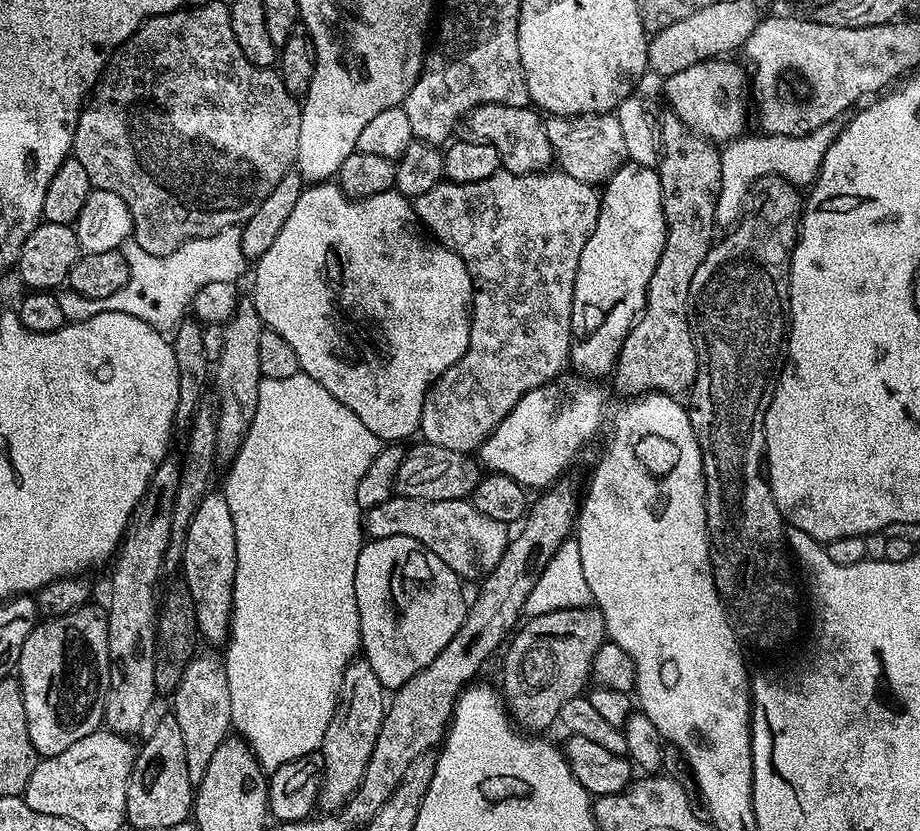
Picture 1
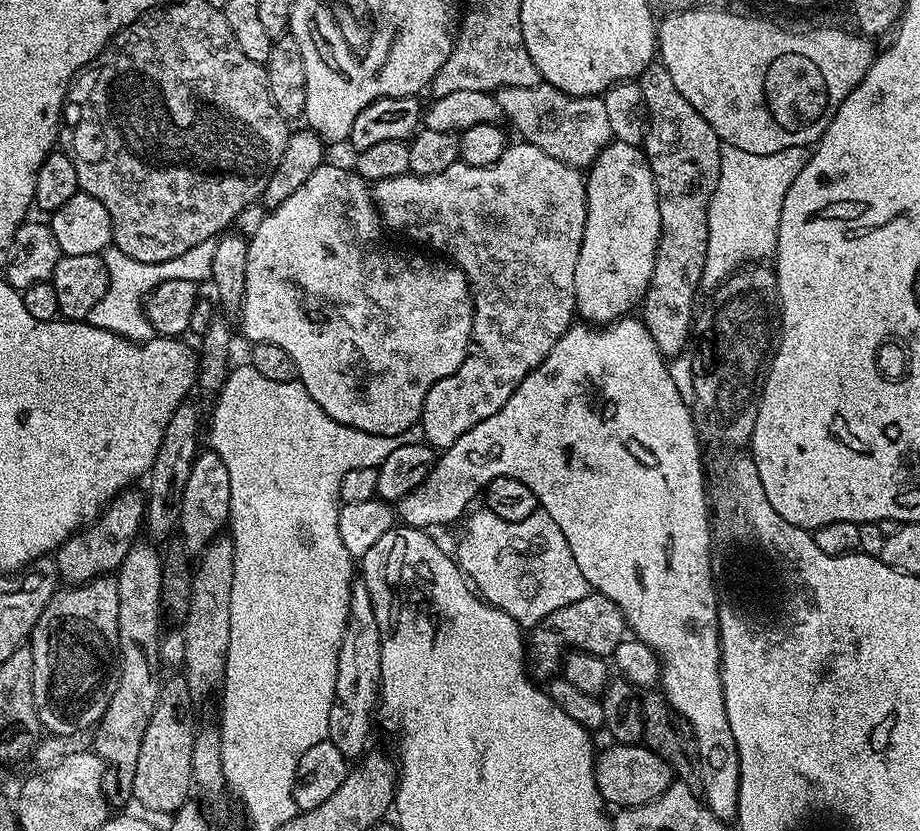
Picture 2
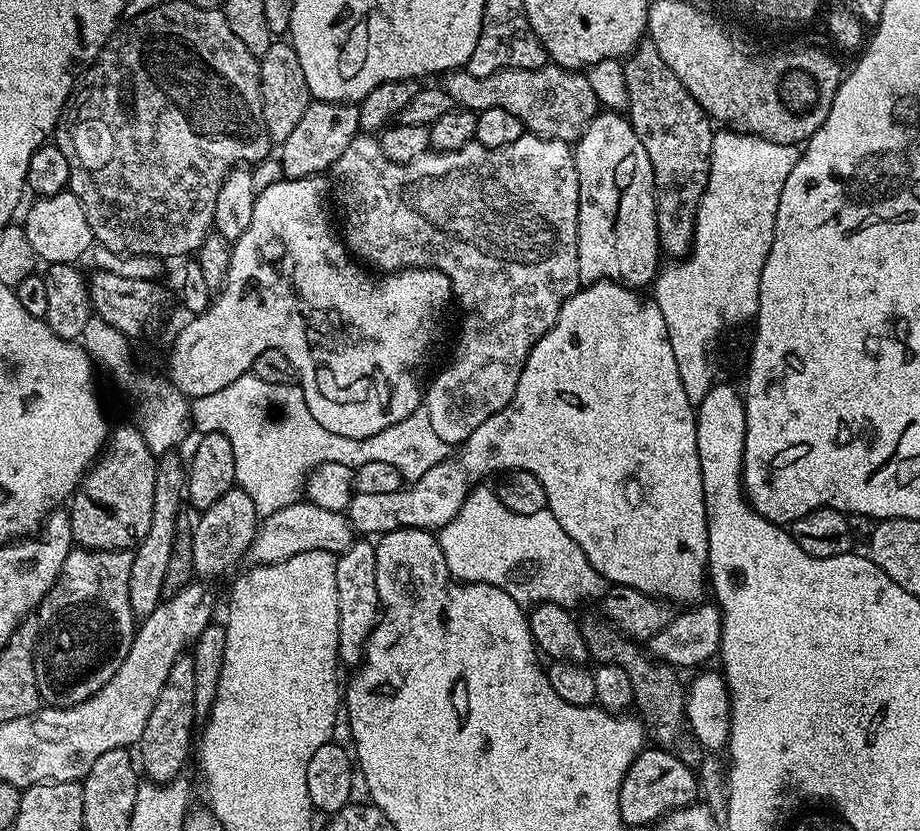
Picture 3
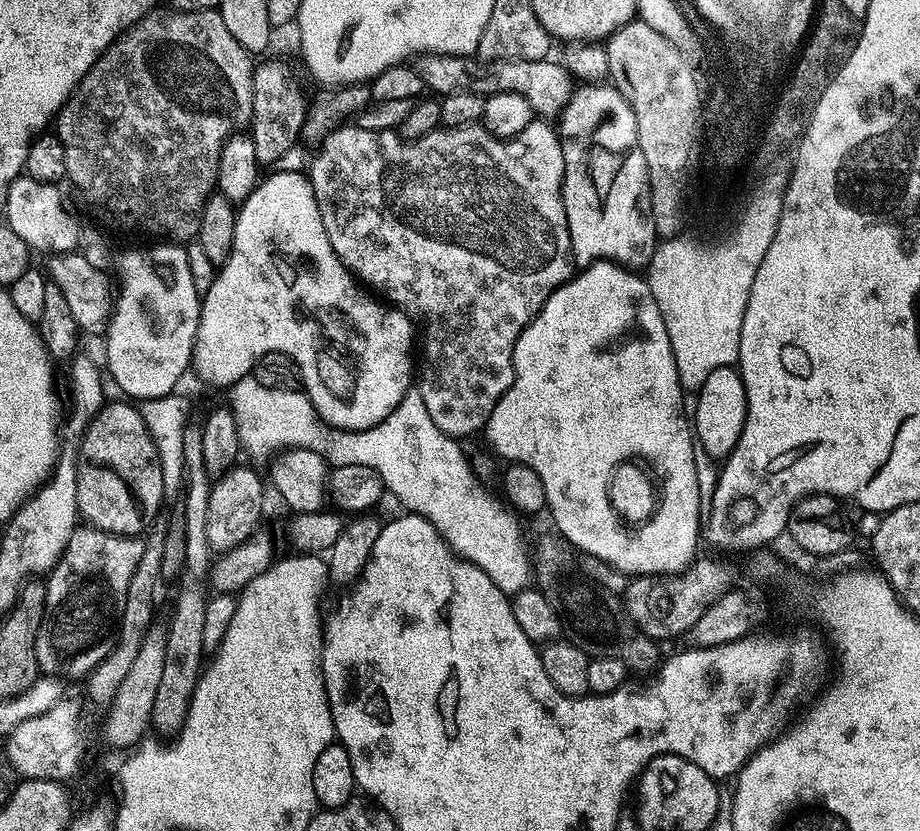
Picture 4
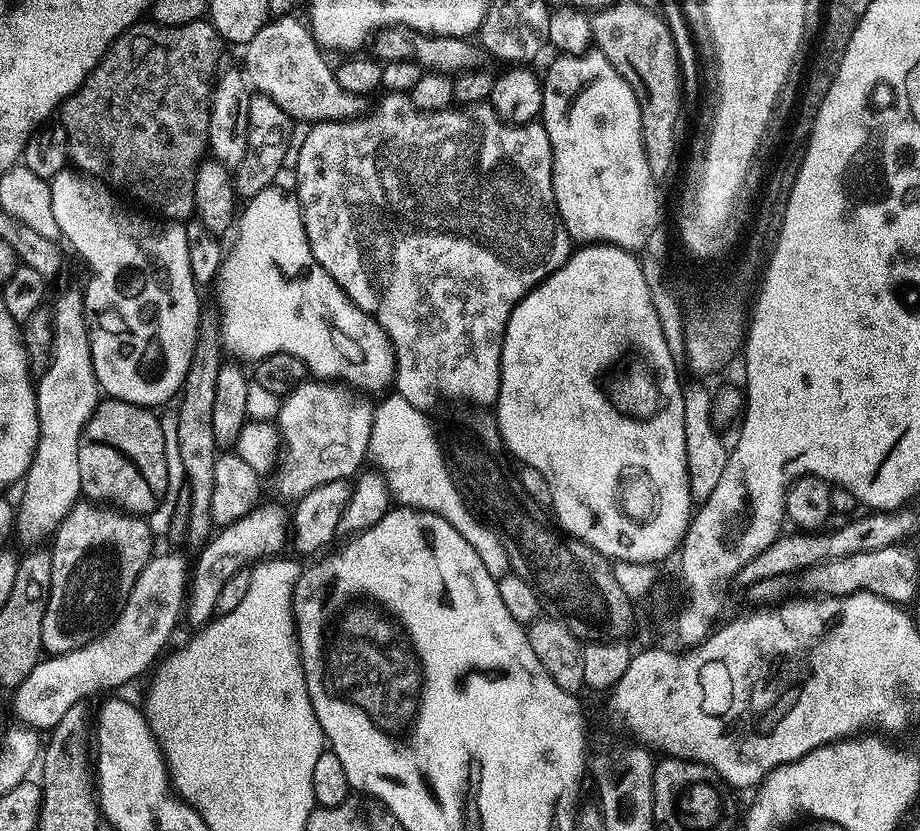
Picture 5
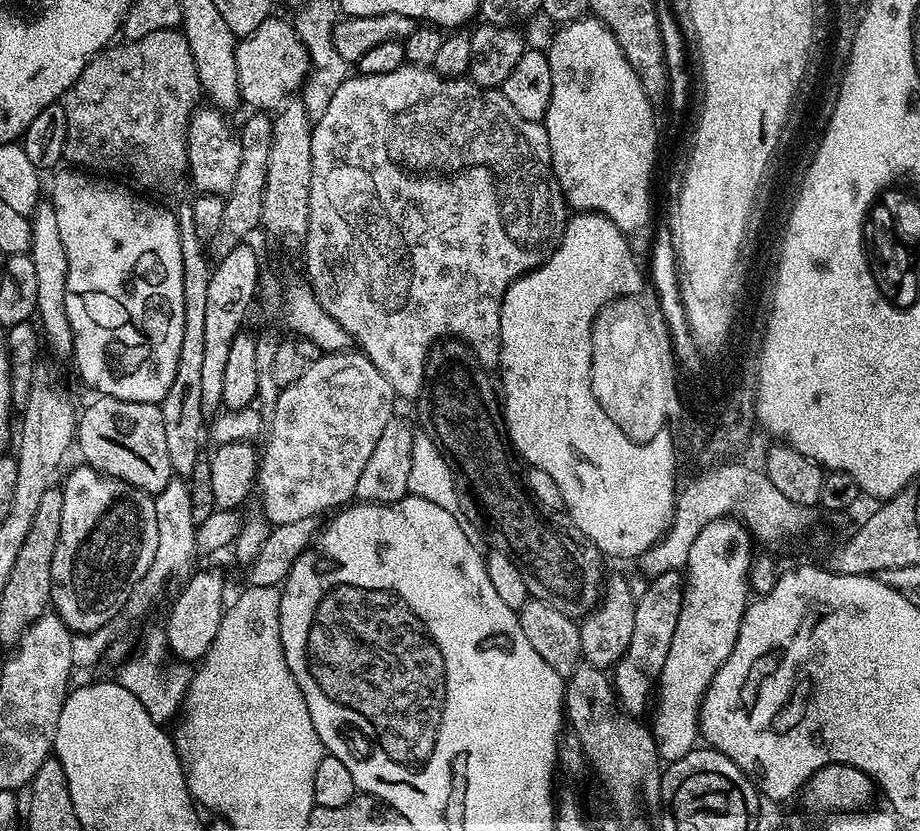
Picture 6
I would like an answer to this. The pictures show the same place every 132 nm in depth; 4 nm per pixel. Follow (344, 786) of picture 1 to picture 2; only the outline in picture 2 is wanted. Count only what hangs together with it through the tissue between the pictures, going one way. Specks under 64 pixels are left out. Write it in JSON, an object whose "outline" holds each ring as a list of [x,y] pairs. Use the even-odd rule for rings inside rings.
{"outline":[[[362,580],[352,583],[350,610],[346,618],[346,630],[342,634],[342,646],[338,650],[338,670],[334,682],[334,702],[330,706],[328,738],[344,757],[360,758],[369,747],[368,735],[372,732],[372,711],[378,708],[380,699],[380,671],[382,670],[382,646],[378,620],[370,602],[370,594]]]}

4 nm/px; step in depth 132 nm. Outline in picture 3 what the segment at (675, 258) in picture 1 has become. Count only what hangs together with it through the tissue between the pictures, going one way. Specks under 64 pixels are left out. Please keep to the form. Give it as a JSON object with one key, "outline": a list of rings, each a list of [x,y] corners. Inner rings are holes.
{"outline":[[[641,42],[632,49],[630,55],[623,61],[626,76],[626,94],[628,107],[626,119],[632,123],[634,134],[638,134],[638,144],[646,146],[646,158],[650,158],[650,166],[654,174],[656,187],[656,225],[660,250],[668,258],[687,257],[693,249],[695,238],[696,211],[699,202],[707,188],[708,175],[711,170],[711,140],[714,124],[708,113],[698,106],[698,102],[678,82],[678,74],[662,62],[662,54],[658,54],[651,42]]]}

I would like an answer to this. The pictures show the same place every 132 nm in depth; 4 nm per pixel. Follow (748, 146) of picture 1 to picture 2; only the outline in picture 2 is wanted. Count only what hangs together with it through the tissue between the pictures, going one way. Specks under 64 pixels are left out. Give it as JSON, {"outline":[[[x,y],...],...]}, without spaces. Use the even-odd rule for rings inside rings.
{"outline":[[[723,143],[720,147],[718,186],[711,196],[707,212],[706,266],[703,285],[714,288],[723,283],[737,268],[769,259],[777,250],[782,202],[789,188],[808,160],[805,148],[790,147],[774,154],[747,153]]]}

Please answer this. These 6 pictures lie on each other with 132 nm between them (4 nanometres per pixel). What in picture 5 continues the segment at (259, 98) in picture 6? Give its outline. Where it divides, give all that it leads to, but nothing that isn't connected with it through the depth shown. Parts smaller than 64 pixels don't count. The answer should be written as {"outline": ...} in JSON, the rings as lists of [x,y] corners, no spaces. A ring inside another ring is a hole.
{"outline":[[[289,14],[269,19],[243,49],[242,68],[249,85],[259,95],[278,102],[278,106],[282,106],[282,110],[286,110],[293,121],[347,120],[361,115],[366,108],[365,97],[338,86],[333,65],[328,65],[324,57],[327,55],[317,44],[311,27],[294,17]]]}

